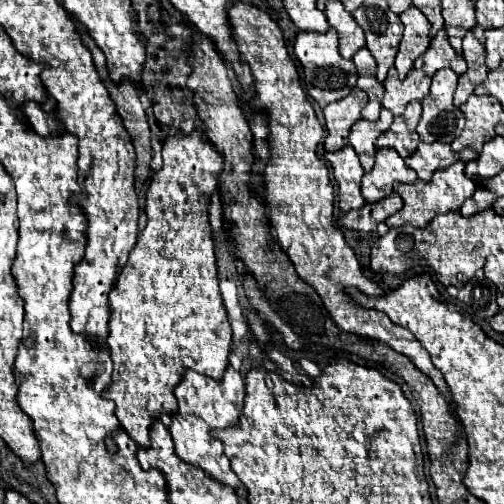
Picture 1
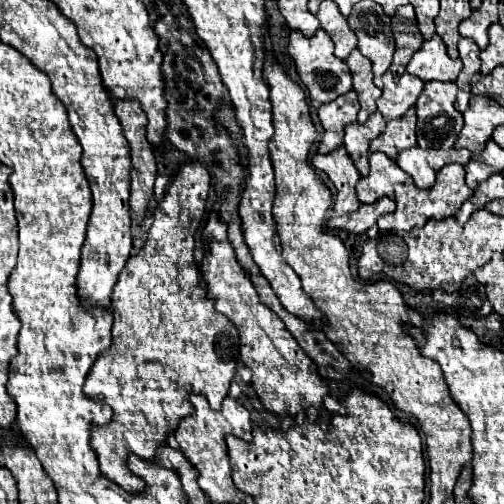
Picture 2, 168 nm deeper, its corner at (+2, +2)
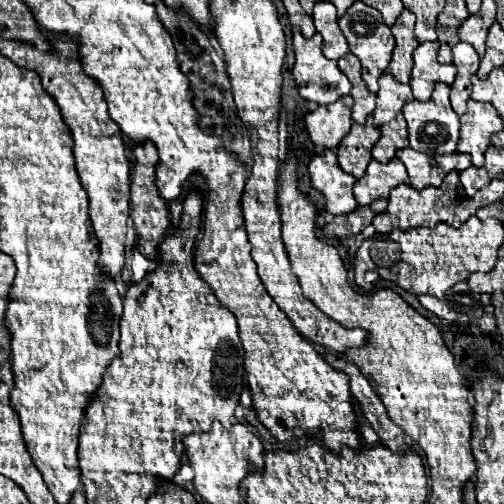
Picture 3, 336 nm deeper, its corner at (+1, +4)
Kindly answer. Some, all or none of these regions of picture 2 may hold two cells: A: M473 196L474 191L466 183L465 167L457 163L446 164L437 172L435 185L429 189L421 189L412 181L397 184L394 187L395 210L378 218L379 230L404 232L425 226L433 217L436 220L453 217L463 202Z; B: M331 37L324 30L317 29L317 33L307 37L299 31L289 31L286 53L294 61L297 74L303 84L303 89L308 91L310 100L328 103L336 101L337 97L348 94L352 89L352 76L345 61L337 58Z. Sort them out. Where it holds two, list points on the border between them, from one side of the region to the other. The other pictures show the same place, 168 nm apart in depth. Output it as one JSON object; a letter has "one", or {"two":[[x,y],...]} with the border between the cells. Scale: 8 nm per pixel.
{"A":"one","B":"one"}

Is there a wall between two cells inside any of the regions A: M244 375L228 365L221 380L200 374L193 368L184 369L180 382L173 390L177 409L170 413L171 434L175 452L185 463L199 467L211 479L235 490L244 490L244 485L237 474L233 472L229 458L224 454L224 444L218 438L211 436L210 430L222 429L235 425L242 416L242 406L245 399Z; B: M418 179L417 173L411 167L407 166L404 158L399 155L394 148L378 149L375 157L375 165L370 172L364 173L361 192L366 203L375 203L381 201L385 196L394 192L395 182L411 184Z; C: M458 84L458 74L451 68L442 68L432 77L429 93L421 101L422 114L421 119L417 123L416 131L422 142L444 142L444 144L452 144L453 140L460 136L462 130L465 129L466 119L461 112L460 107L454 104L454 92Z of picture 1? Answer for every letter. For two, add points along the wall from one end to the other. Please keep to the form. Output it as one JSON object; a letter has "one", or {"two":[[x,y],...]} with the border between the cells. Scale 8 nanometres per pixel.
{"A":"one","B":"one","C":"one"}

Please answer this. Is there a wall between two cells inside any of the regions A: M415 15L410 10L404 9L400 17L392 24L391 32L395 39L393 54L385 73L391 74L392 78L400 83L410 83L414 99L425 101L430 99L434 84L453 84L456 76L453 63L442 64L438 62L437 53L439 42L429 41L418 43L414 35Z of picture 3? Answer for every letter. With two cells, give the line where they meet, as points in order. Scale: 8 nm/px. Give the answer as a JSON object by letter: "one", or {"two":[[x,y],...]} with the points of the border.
{"A":{"two":[[419,43],[412,53],[409,82]]}}

